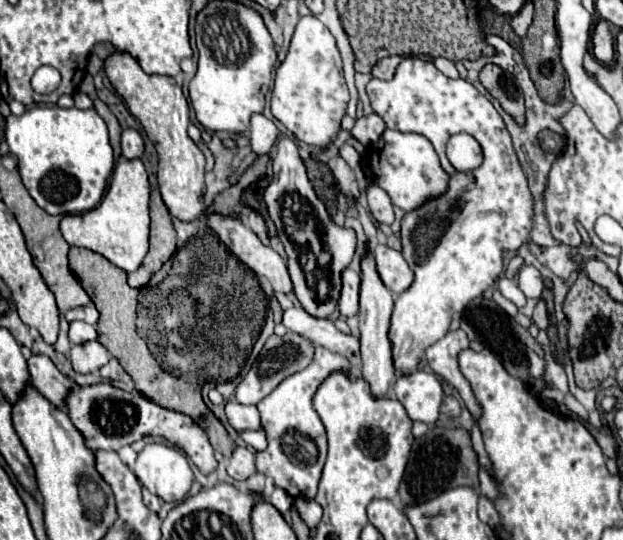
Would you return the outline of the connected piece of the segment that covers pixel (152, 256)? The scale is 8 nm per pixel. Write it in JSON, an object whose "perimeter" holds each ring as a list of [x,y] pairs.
{"perimeter":[[[146,139],[146,151],[142,157],[142,163],[148,171],[150,177],[150,187],[152,187],[152,195],[150,195],[150,251],[144,257],[142,265],[128,273],[128,285],[130,287],[144,287],[148,285],[150,277],[172,257],[172,253],[176,251],[176,231],[172,227],[172,217],[168,215],[168,209],[160,197],[158,191],[158,181],[156,181],[156,165],[158,165],[158,155],[156,149],[152,145],[150,139]]]}

